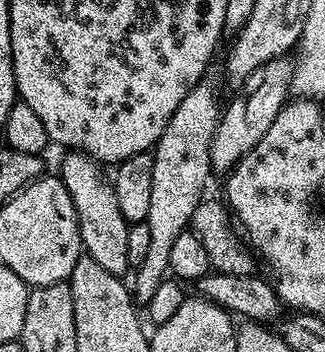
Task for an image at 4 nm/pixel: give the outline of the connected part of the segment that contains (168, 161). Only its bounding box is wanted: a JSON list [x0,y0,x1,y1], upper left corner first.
[133,78,220,306]

